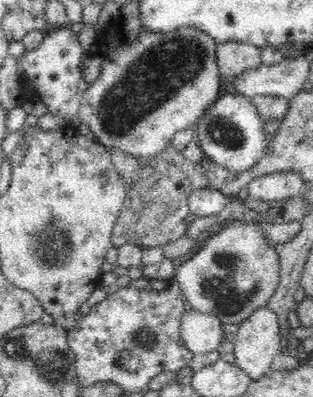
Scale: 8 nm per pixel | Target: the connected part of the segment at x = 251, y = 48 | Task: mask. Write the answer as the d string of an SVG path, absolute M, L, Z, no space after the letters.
M225 42L216 47L216 64L223 81L234 80L246 69L255 69L262 65L260 47L253 44Z

